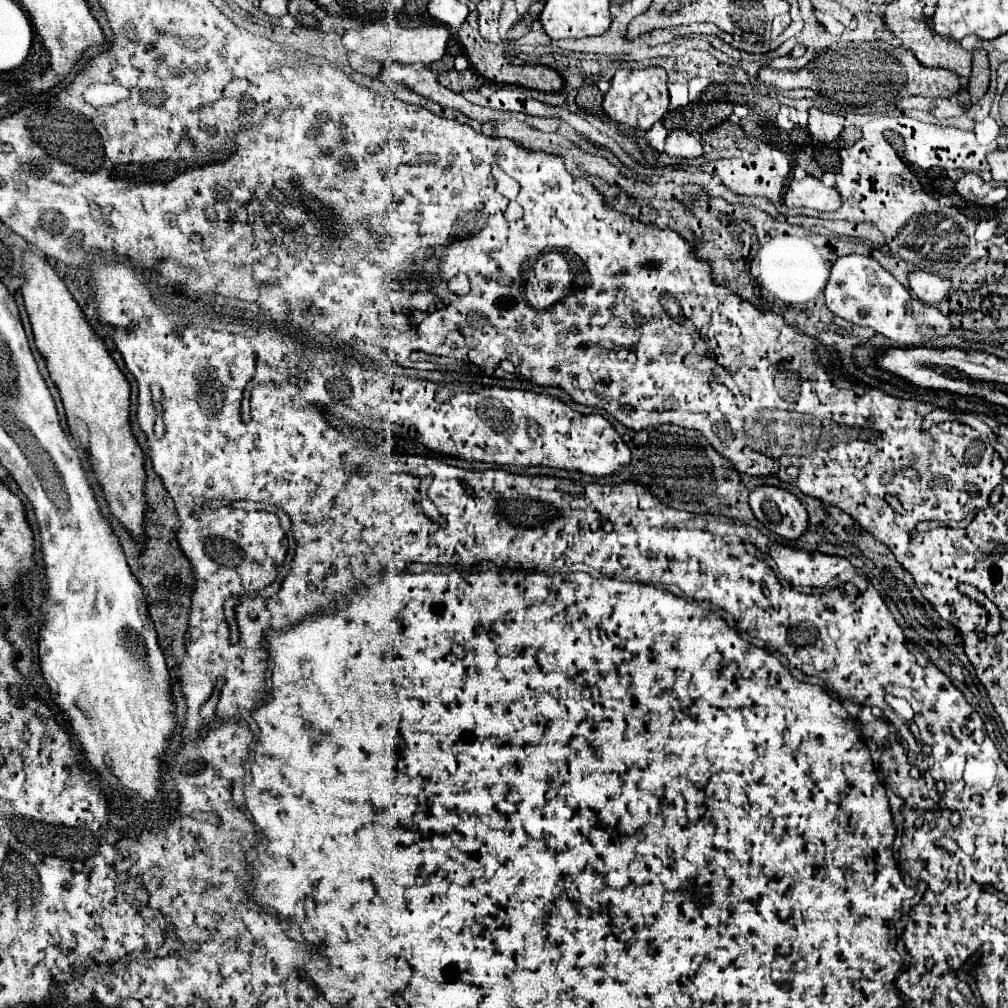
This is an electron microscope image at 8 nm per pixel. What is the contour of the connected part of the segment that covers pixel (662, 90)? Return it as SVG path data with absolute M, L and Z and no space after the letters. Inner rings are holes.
M663 67L619 69L613 75L611 87L603 99L603 111L607 117L641 131L647 131L653 123L657 123L667 113L667 107L669 107L667 73L663 71Z

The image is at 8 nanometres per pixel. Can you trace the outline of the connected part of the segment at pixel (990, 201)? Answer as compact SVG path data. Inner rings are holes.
M965 173L957 183L955 183L955 191L977 205L983 207L991 207L999 201L1003 201L1007 197L1007 187L1001 183L993 183L993 181L983 181L977 173Z

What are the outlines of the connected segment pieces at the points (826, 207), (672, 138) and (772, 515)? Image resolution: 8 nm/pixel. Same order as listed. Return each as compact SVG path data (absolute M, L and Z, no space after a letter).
M807 175L803 177L801 181L793 181L789 185L789 189L785 191L785 197L783 197L783 203L787 207L809 207L809 209L817 209L817 211L835 211L841 207L841 195L837 189L833 187L825 187L819 179Z
M675 129L669 133L665 141L665 153L669 157L683 157L683 159L695 159L703 155L703 145L687 131Z
M755 487L749 495L755 517L775 535L793 541L809 529L809 517L803 503L779 487Z

